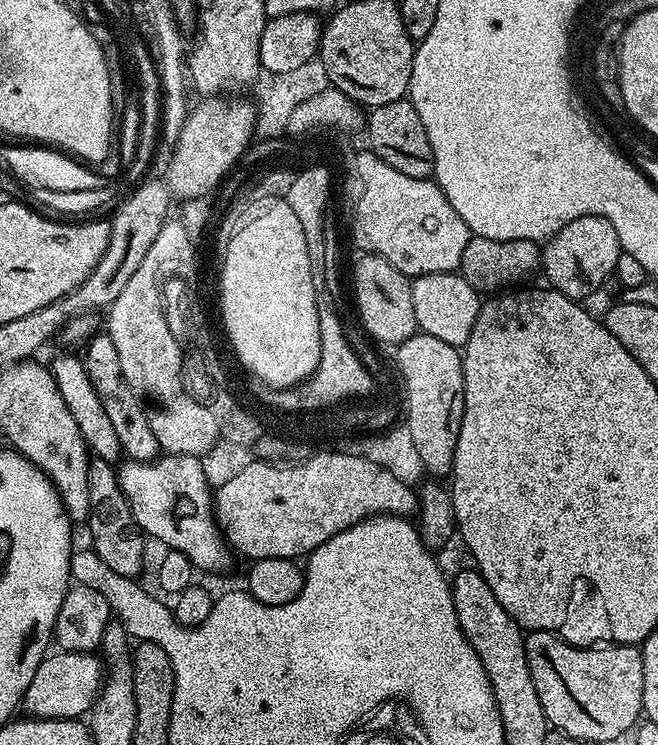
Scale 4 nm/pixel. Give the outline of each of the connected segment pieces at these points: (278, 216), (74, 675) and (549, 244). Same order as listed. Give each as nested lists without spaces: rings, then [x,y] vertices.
[[[272,208],[269,216],[259,216],[256,224],[251,224],[236,240],[232,240],[230,255],[222,260],[218,272],[224,276],[224,313],[226,327],[232,328],[232,340],[240,347],[240,357],[248,360],[250,367],[255,368],[261,384],[271,388],[290,388],[302,383],[315,370],[319,362],[319,314],[315,306],[315,292],[311,282],[310,261],[306,250],[306,239],[302,227],[290,208]]]
[[[53,651],[34,670],[34,678],[30,686],[26,686],[26,694],[22,708],[29,717],[38,720],[74,720],[92,711],[92,704],[99,696],[100,687],[104,683],[105,665],[99,655],[91,652]]]
[[[583,216],[574,218],[558,234],[549,236],[542,248],[542,275],[557,292],[566,294],[577,302],[587,301],[591,292],[596,292],[604,284],[604,279],[616,271],[616,263],[622,249],[618,234],[614,234],[611,219],[606,216]]]

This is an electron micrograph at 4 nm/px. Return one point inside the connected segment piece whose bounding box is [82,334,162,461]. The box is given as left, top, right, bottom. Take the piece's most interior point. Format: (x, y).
(130, 420)

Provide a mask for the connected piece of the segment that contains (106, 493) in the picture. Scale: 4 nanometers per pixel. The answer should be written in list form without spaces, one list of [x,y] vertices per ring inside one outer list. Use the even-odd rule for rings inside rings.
[[[92,456],[88,462],[90,482],[90,502],[92,510],[88,514],[86,527],[92,535],[92,548],[96,556],[109,568],[116,578],[136,578],[144,571],[143,548],[145,537],[136,527],[130,506],[120,489],[113,461]]]

